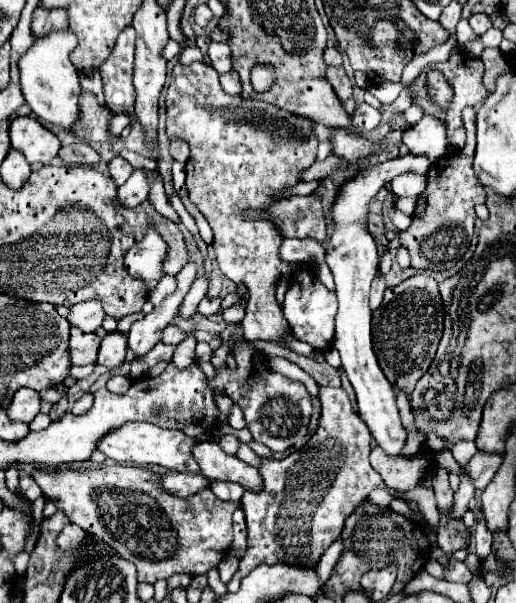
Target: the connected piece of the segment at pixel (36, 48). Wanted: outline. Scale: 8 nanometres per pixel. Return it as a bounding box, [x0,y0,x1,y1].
[18,30,80,130]

